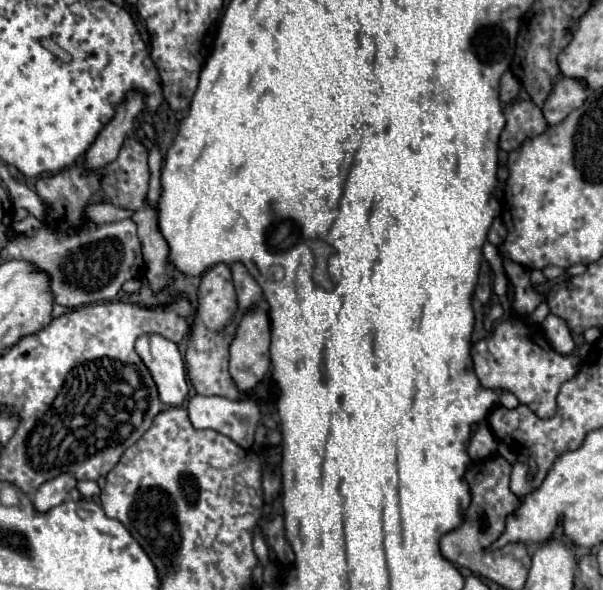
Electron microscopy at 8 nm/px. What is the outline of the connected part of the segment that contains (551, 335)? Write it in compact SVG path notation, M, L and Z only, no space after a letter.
M548 314L546 320L542 322L542 328L546 332L546 338L548 342L552 344L552 348L560 354L570 354L574 350L574 342L572 342L572 336L570 336L570 330L566 326L566 322L558 316L552 316Z

